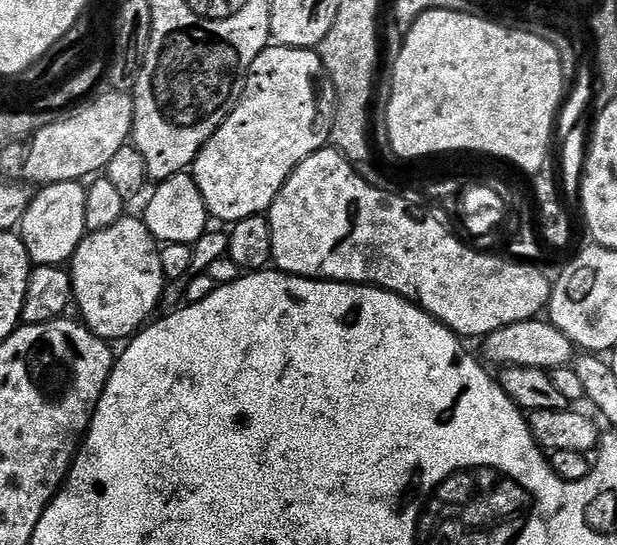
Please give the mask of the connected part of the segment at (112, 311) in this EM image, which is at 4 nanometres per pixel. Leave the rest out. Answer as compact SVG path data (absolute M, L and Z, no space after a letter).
M123 217L108 229L86 234L68 264L70 284L74 290L73 300L80 305L81 322L93 335L98 335L107 341L129 340L147 326L152 319L150 314L163 302L163 292L168 286L164 269L160 265L160 247L153 233L146 228L141 218L130 218Z

